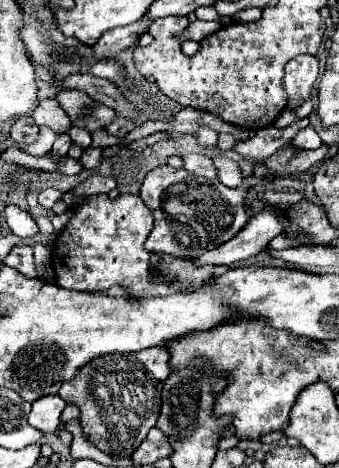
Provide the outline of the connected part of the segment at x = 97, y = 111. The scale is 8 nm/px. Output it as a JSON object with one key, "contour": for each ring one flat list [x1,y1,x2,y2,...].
{"contour":[[59,90,55,100,67,112,73,126,89,132,105,128,107,124,111,124,115,116,113,110,109,110,103,104,97,104,81,90]]}

